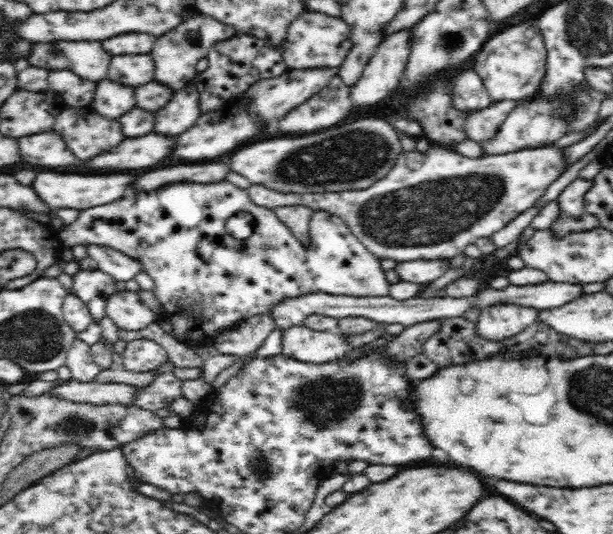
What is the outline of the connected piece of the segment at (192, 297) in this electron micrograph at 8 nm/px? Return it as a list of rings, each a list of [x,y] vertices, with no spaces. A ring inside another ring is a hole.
[[[178,182],[178,184],[168,184],[168,186],[162,186],[158,190],[150,192],[134,192],[134,196],[128,196],[128,198],[122,198],[120,200],[114,200],[110,204],[104,204],[104,206],[94,206],[94,208],[87,208],[79,211],[80,216],[69,225],[64,225],[63,229],[59,231],[59,239],[64,242],[66,246],[78,246],[78,244],[96,244],[102,247],[114,248],[120,252],[126,253],[126,256],[134,258],[134,260],[140,261],[144,272],[150,276],[155,282],[156,289],[153,291],[154,295],[158,298],[162,307],[164,307],[164,319],[169,320],[173,326],[173,332],[170,332],[176,340],[180,340],[180,343],[184,343],[188,347],[196,346],[207,342],[212,342],[215,336],[224,329],[229,329],[242,320],[250,320],[252,316],[264,316],[269,314],[270,308],[276,306],[278,302],[286,300],[288,298],[296,298],[298,296],[306,296],[308,294],[314,294],[314,292],[324,292],[326,294],[332,294],[334,296],[354,296],[354,297],[386,297],[390,295],[390,286],[386,276],[385,270],[382,269],[380,259],[376,255],[372,254],[357,238],[354,233],[348,228],[348,225],[338,216],[330,214],[329,212],[318,210],[315,213],[315,219],[308,222],[308,234],[309,241],[303,242],[296,238],[296,235],[288,228],[273,209],[266,208],[252,202],[248,192],[234,186],[232,182],[218,182],[218,184],[186,184],[186,182]],[[242,211],[248,211],[254,215],[256,222],[254,228],[254,234],[246,240],[234,240],[232,236],[226,234],[225,224],[230,216],[238,214]]]

